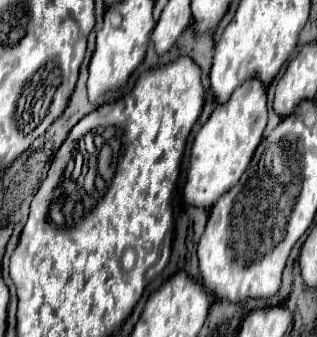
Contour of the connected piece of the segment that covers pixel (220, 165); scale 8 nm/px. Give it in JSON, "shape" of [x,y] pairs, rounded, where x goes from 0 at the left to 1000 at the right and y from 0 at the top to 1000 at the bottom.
{"shape":[[[798,226],[779,231],[710,309],[685,315],[653,368],[615,398],[590,540],[577,558],[584,599],[628,617],[666,617],[672,599],[685,599],[685,588],[710,576],[710,564],[735,558],[792,481],[792,463],[830,409],[836,368],[842,279],[823,237]]]}

